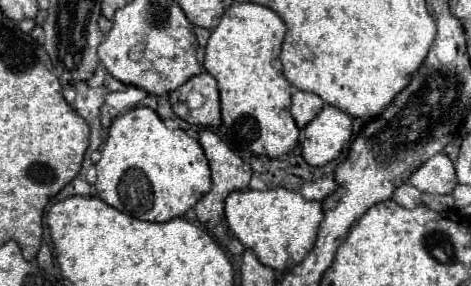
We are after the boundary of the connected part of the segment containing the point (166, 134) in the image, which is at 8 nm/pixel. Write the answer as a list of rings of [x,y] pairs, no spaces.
[[[150,108],[130,110],[114,120],[110,128],[110,138],[102,148],[102,158],[96,164],[96,170],[98,196],[116,210],[148,222],[168,222],[172,218],[186,216],[186,212],[192,210],[194,204],[212,188],[210,166],[206,164],[206,156],[198,140],[190,138],[184,130],[166,128],[164,122],[158,120],[156,112],[152,112]]]

